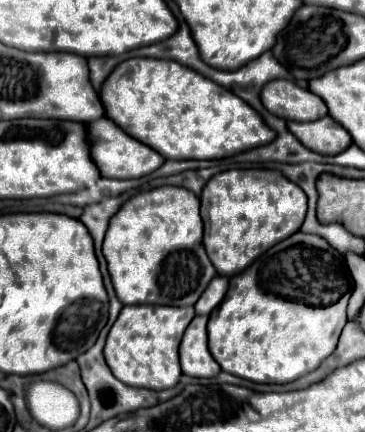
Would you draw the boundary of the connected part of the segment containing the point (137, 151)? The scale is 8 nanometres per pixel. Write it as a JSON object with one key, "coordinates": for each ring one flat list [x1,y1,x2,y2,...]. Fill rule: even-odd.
{"coordinates":[[106,117,88,123,86,133,90,143,90,157,102,177,136,179,156,171,164,163,164,157,160,157,160,153,156,153,154,149,148,149,148,145,140,145,140,141,136,141,134,137,128,137,114,121,108,121]]}

